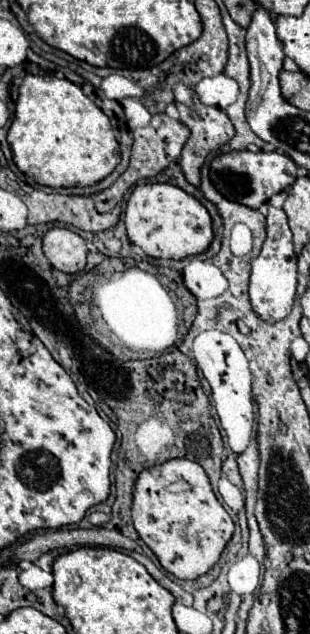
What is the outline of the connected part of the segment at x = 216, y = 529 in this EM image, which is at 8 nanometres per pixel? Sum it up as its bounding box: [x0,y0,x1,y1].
[132,458,234,580]

